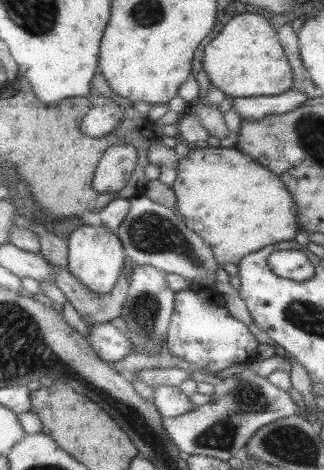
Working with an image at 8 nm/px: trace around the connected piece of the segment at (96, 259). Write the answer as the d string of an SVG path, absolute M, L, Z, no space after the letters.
M82 222L82 225L67 237L67 240L69 272L97 295L106 295L110 292L123 271L123 265L128 261L119 236L103 225L93 226Z

